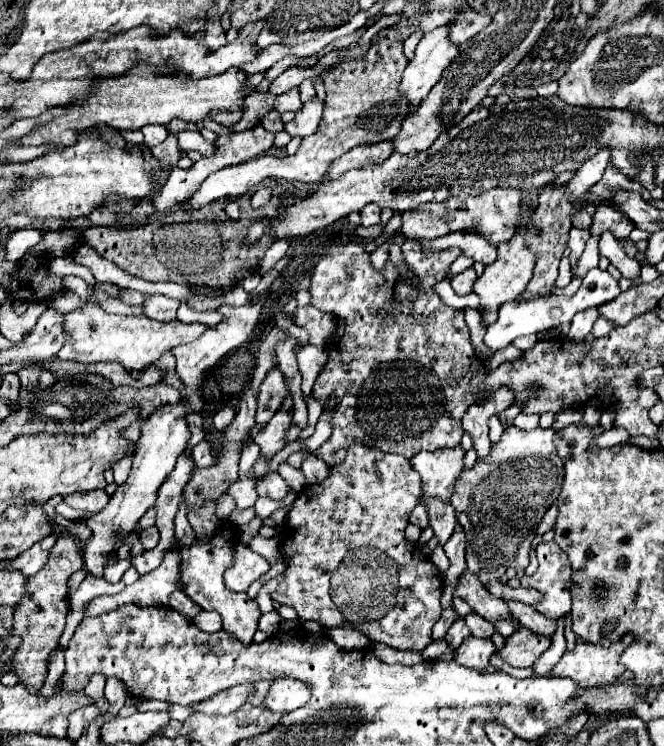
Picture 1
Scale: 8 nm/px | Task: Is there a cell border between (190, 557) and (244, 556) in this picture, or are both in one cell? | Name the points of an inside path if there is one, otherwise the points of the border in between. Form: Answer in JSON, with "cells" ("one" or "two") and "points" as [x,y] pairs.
{"cells":"two","points":[[234,542],[233,565],[230,565],[230,568],[225,570],[224,583],[233,592],[246,593]]}

